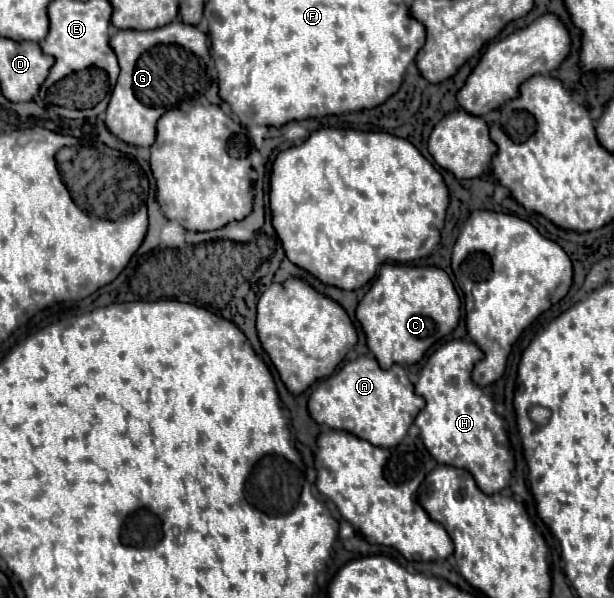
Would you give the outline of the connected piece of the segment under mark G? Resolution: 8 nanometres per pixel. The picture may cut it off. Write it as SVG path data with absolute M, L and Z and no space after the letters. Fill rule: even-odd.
M180 19L152 31L114 29L110 45L118 55L120 77L106 109L106 125L130 145L150 147L156 141L156 121L170 107L190 109L216 81L208 35Z

